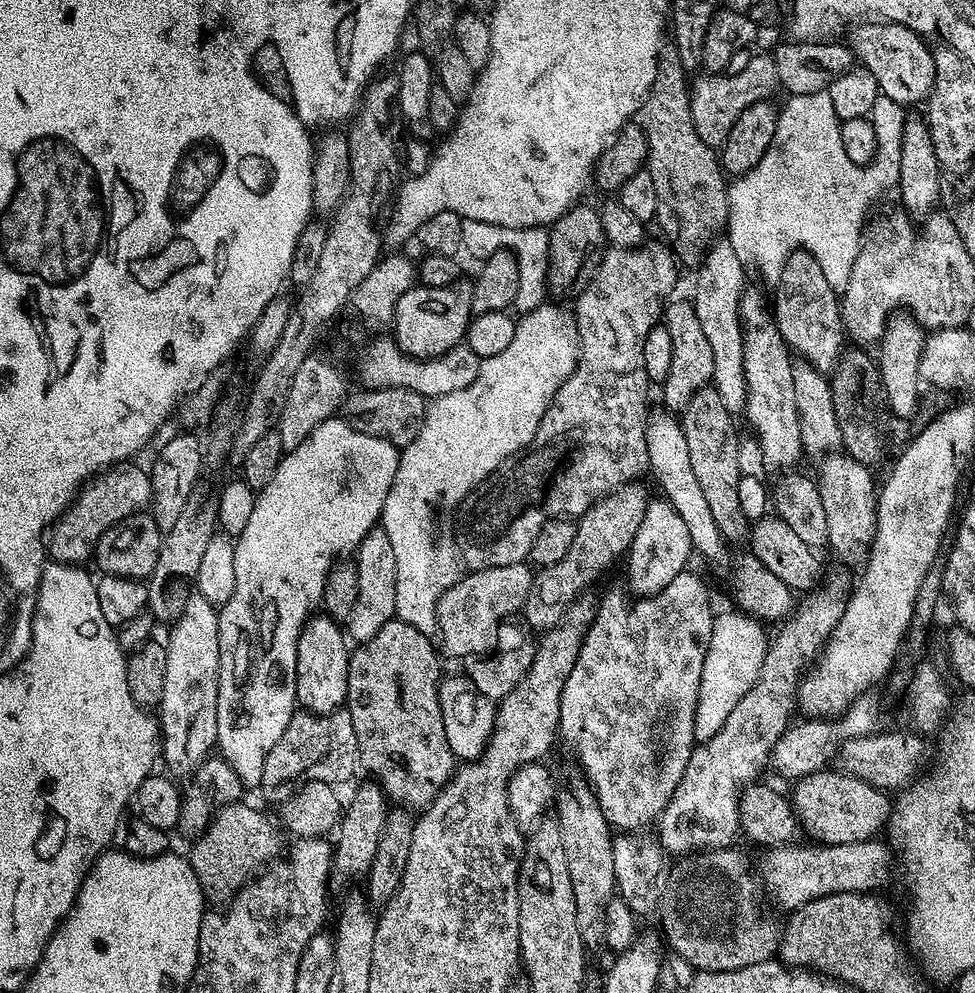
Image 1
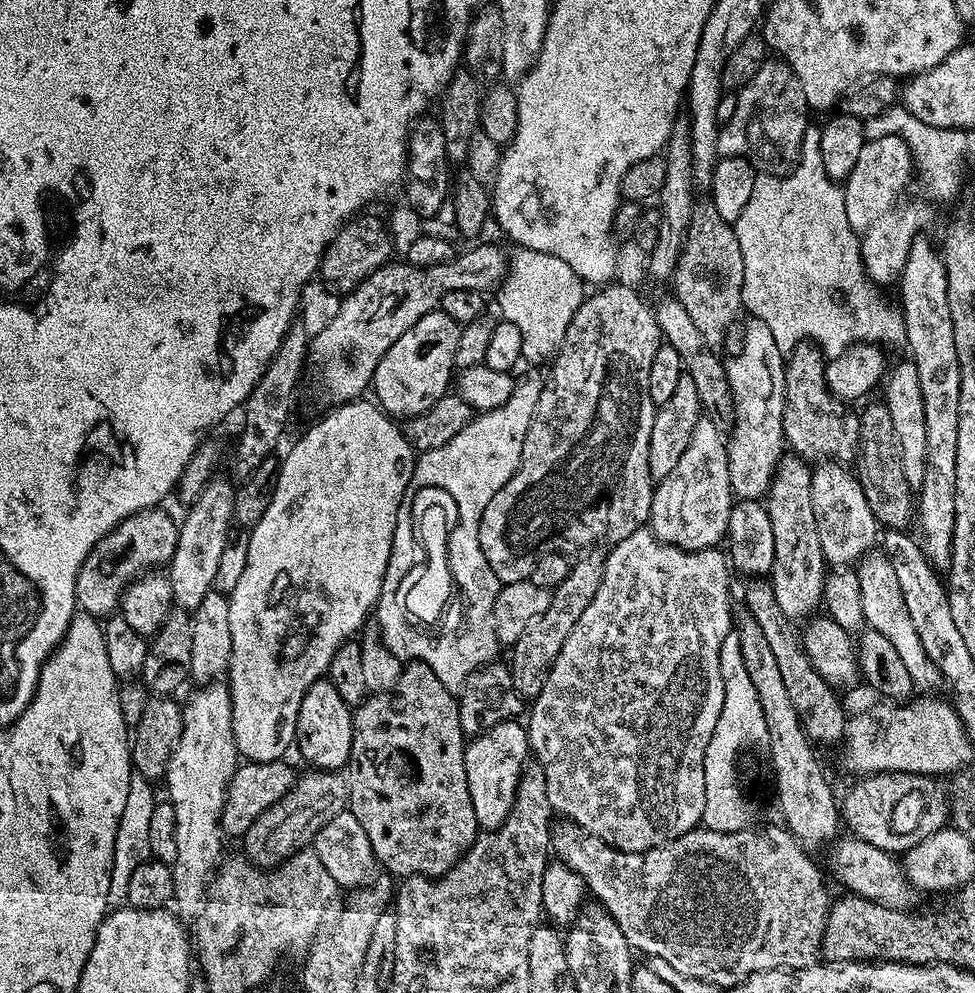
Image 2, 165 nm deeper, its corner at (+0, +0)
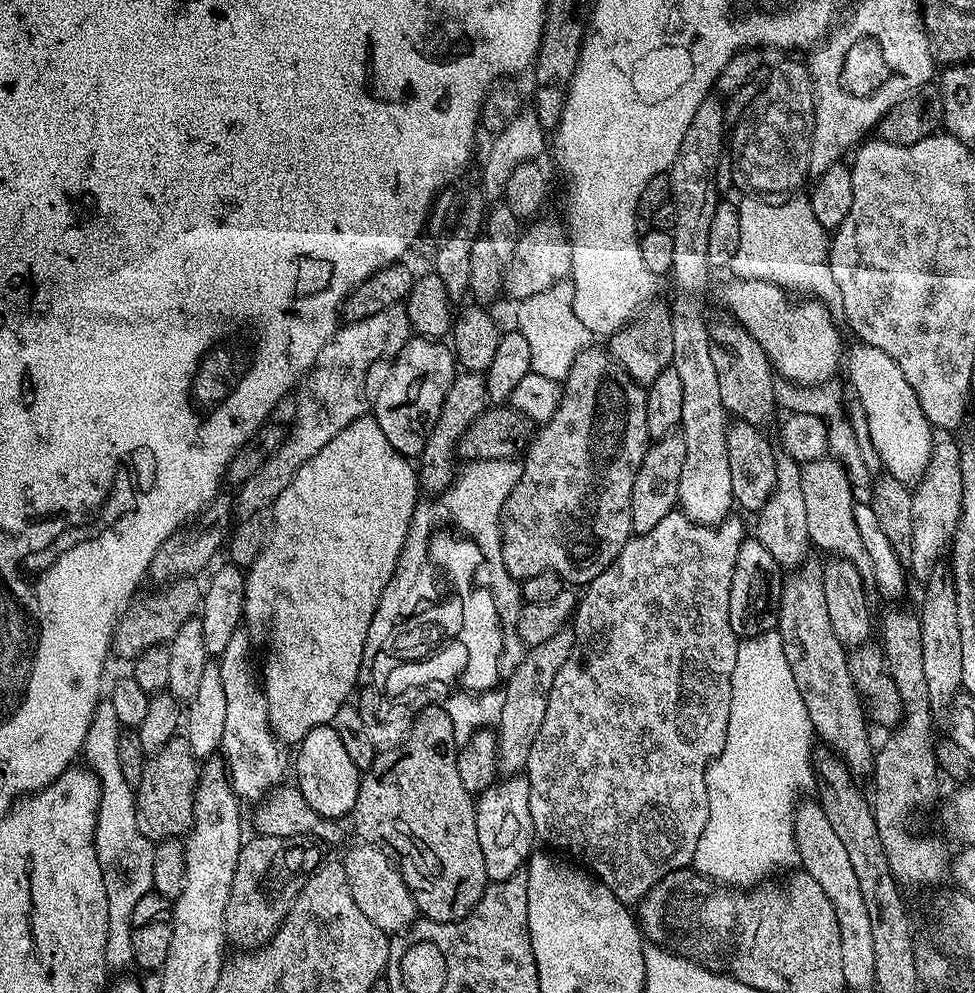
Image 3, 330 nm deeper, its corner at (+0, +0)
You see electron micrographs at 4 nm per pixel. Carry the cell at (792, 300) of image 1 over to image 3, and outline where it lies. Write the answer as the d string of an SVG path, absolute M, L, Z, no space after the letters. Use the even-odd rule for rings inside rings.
M821 458L803 465L800 469L800 477L802 478L802 498L806 502L806 530L809 541L815 547L817 544L824 552L833 552L830 553L833 557L849 560L864 578L871 577L870 554L866 554L866 546L862 546L862 538L858 535L858 526L854 526L856 504L852 494L852 483L848 481L848 471L835 458Z

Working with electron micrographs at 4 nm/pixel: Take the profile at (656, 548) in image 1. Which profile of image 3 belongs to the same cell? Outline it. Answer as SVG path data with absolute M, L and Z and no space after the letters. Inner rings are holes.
M709 94L694 110L694 118L690 118L690 127L686 130L686 138L682 138L682 146L674 158L668 181L672 187L670 201L677 210L674 228L674 266L671 279L676 279L676 286L681 294L676 304L671 305L672 325L674 326L674 358L672 368L678 370L678 379L682 382L682 418L679 431L686 442L686 462L682 466L682 478L678 482L678 508L699 524L721 524L728 519L734 508L732 487L730 486L730 458L726 458L726 434L730 417L722 406L722 393L718 390L718 373L714 371L714 362L710 358L710 324L704 321L704 304L698 297L708 288L708 259L706 246L710 242L710 222L714 222L714 210L718 203L716 171L720 169L722 157L720 151L726 148L726 129L724 126L724 100L719 95Z

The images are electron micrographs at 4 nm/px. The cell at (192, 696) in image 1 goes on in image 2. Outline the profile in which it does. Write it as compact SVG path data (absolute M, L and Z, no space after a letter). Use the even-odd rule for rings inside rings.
M223 679L201 683L182 704L182 732L170 754L166 781L167 803L174 806L178 858L170 865L174 878L172 900L181 917L195 918L204 905L208 881L221 859L220 815L227 788L238 767L232 729L232 699Z

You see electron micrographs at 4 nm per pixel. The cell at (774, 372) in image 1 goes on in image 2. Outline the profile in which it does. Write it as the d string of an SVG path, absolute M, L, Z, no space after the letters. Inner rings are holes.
M795 454L781 456L766 497L770 523L774 528L774 562L770 571L770 583L774 598L778 598L778 606L782 606L784 613L793 622L800 622L803 616L811 617L817 611L815 608L821 607L824 599L826 561L814 520L812 471Z

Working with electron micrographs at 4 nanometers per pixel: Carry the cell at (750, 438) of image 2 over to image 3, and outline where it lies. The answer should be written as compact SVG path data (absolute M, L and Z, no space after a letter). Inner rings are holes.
M781 455L776 461L776 485L770 498L758 513L760 521L756 524L754 536L762 546L769 550L781 569L795 570L805 563L804 556L810 549L808 531L806 530L806 502L802 498L801 465L789 456Z

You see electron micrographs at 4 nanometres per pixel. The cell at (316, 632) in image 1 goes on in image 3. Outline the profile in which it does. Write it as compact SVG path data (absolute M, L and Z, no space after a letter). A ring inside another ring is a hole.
M323 724L306 738L302 738L296 752L296 780L295 787L300 789L302 798L314 806L314 810L319 816L326 817L327 820L339 821L340 816L344 816L353 811L358 798L358 786L362 769L354 766L354 761L350 754L346 754L346 746L342 746L342 738L338 738L338 730L332 724Z

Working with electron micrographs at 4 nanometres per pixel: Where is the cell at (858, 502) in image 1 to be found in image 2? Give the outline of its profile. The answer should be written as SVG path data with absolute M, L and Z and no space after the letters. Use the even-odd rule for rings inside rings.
M872 550L858 561L858 577L861 584L862 610L864 624L888 639L895 647L907 673L913 679L915 687L921 693L932 694L935 688L944 688L946 681L943 674L930 662L930 654L922 647L922 638L918 638L918 630L914 630L914 622L910 618L910 610L906 606L906 598L902 598L902 586L898 584L898 574L894 574L894 566L887 555L880 550Z

